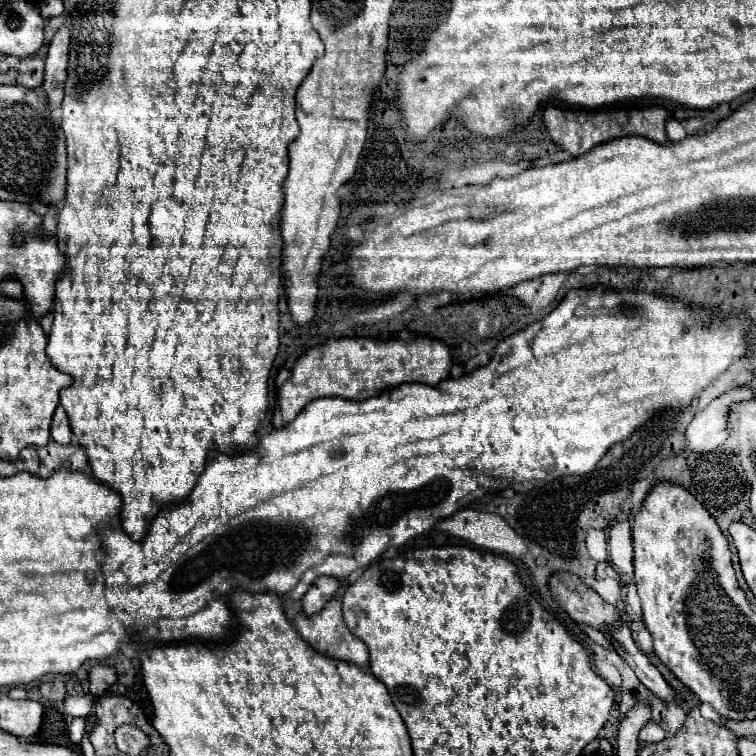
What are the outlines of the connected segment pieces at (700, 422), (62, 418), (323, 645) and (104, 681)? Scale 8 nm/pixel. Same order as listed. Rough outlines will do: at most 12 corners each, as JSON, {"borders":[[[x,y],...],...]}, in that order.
{"borders":[[[735,386],[701,408],[687,428],[687,446],[703,454],[729,434],[731,406],[755,396]],[[63,406],[55,410],[51,438],[67,446],[71,426]],[[341,600],[293,620],[321,654],[365,666],[369,652],[351,634]],[[111,666],[89,670],[89,692],[97,698],[117,680]]]}

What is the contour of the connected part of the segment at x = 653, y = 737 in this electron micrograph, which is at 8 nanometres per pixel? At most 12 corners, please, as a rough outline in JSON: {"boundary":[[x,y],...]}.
{"boundary":[[649,722],[641,728],[639,744],[659,742],[665,738],[657,722]]}

